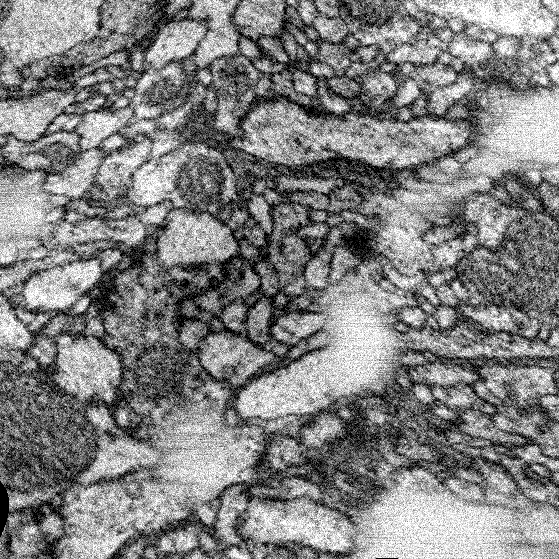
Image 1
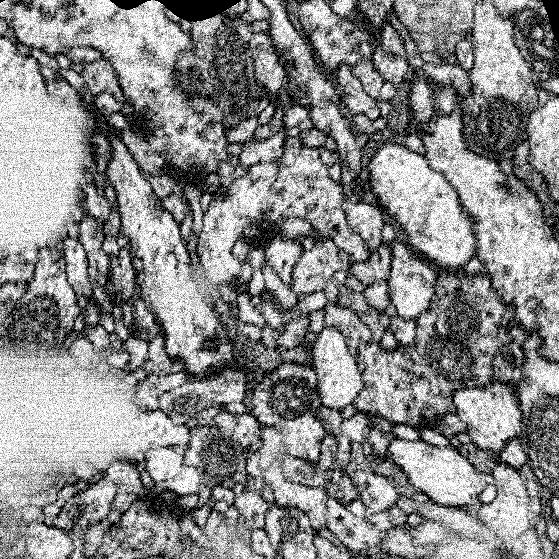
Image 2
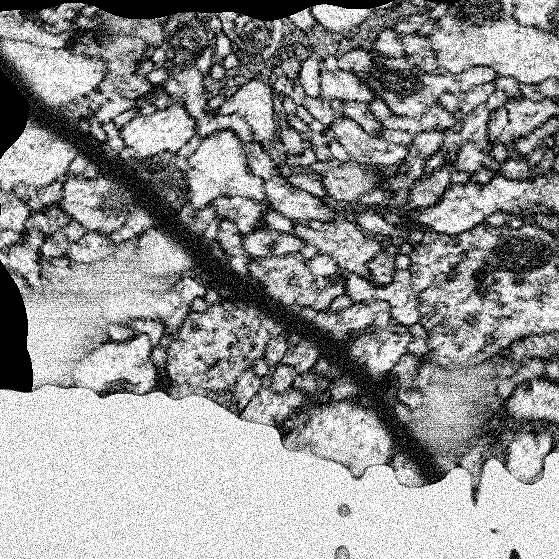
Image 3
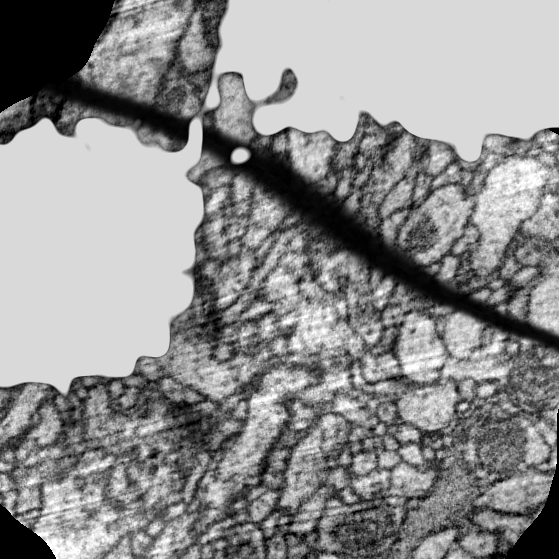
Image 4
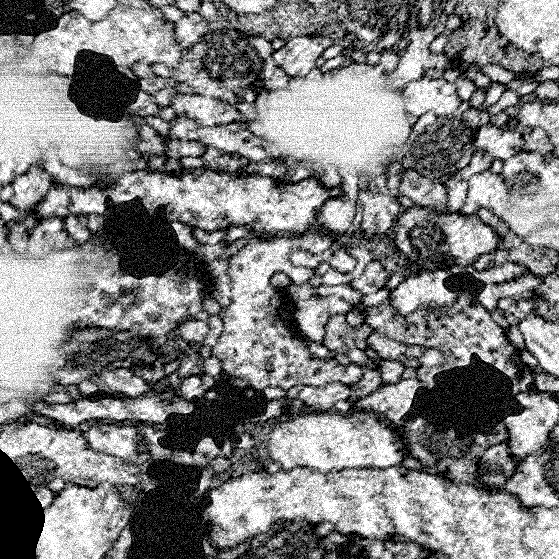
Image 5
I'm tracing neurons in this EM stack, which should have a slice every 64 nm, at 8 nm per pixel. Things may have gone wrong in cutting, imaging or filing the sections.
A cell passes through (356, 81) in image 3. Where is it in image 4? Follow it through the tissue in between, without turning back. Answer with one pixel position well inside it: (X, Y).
(410, 482)

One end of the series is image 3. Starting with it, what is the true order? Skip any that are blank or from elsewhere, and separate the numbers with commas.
3, 4, 5, 2, 1

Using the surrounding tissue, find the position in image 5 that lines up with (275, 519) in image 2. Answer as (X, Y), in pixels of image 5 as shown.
(519, 167)

